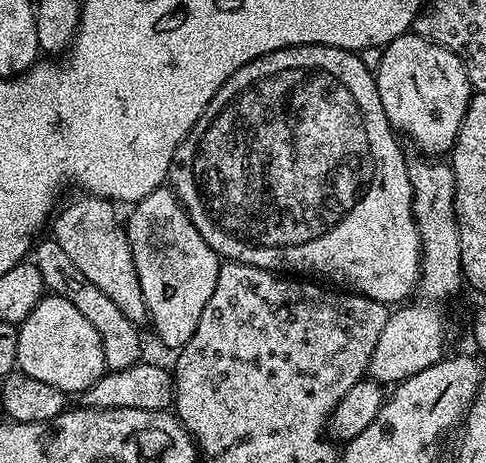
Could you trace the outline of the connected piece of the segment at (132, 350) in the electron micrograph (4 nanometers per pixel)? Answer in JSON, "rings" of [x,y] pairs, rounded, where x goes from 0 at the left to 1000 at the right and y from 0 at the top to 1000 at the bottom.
{"rings":[[[107,512],[86,514],[66,536],[64,564],[80,581],[95,622],[107,635],[146,650],[146,659],[154,659],[154,667],[163,667],[163,676],[171,676],[171,685],[179,685],[179,693],[195,702],[195,719],[204,719],[204,737],[212,737],[212,771],[224,801],[251,801],[292,782],[284,700],[261,693],[261,685],[253,685],[253,676],[245,670],[245,659],[237,659],[237,650],[220,641],[220,633],[195,624],[195,616],[187,616],[187,607],[179,607],[179,598],[163,590],[163,579],[146,564],[146,555],[138,555],[138,546],[121,538],[121,529]]]}

